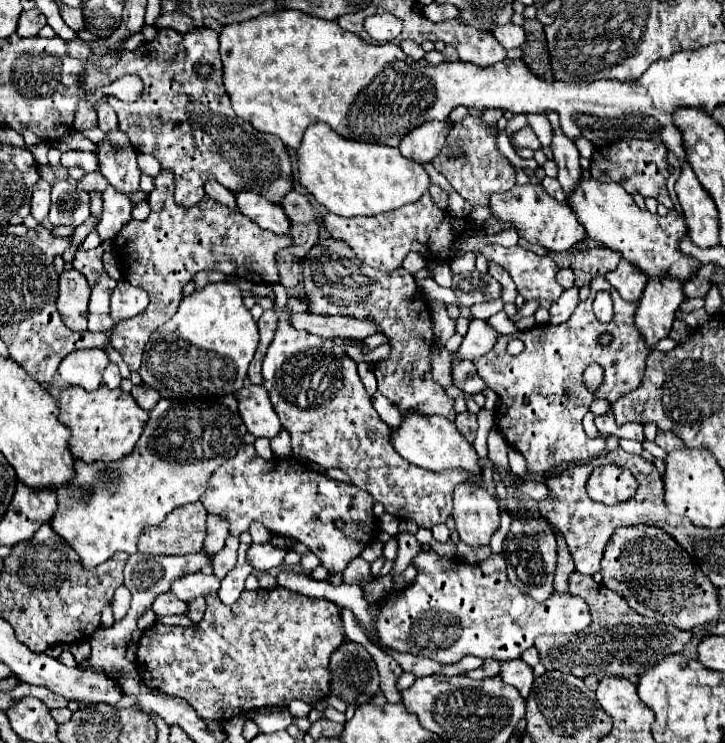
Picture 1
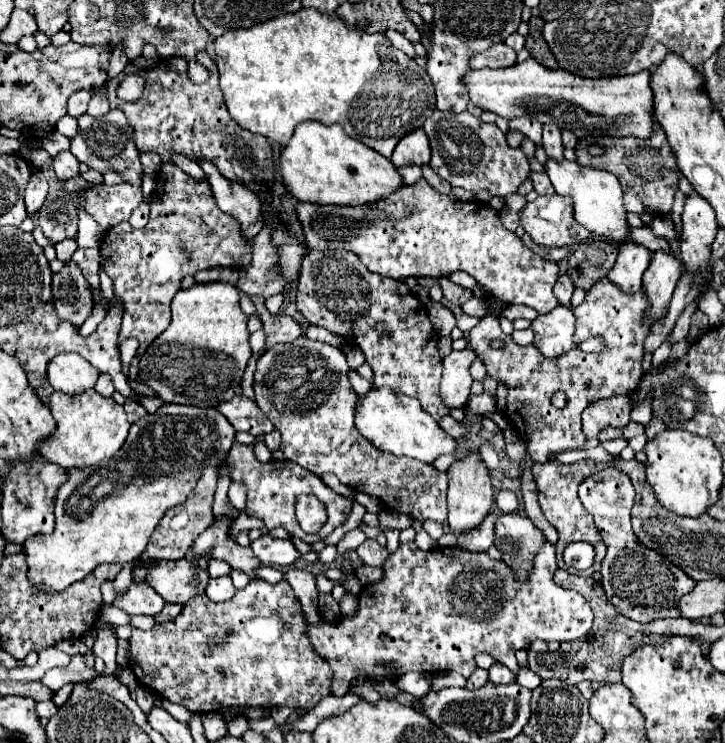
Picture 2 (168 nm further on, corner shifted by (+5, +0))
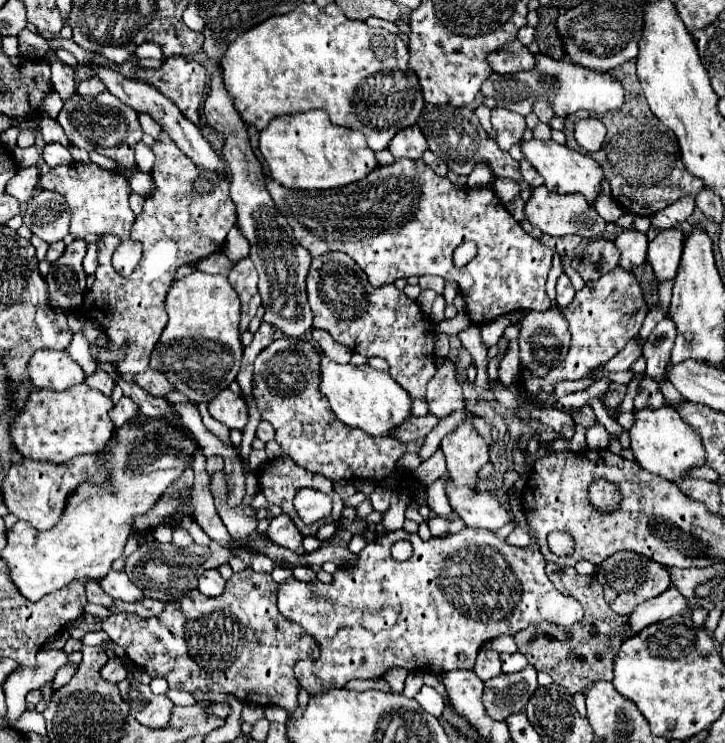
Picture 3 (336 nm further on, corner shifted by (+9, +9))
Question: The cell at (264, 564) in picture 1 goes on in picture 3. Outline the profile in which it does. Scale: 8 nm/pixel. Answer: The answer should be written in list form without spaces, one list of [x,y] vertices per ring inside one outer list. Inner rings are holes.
[[[280,514],[278,518],[272,518],[266,536],[270,542],[274,542],[278,546],[286,546],[286,548],[294,550],[296,554],[304,554],[304,546],[302,546],[304,536],[298,532],[298,528],[294,526],[294,522],[290,520],[288,514]]]

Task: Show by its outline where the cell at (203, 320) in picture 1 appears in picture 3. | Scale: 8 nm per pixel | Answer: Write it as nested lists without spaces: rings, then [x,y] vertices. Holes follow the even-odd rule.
[[[192,272],[190,276],[172,282],[166,296],[166,312],[168,326],[150,356],[150,366],[164,372],[176,390],[186,394],[192,404],[210,402],[228,388],[240,370],[240,300],[228,278]]]

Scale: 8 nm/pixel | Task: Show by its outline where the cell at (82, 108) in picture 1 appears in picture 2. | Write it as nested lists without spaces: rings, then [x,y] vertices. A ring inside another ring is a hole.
[[[80,91],[80,93],[74,93],[68,101],[68,115],[72,117],[80,117],[86,113],[86,107],[88,107],[88,101],[90,101],[90,93],[88,91]]]

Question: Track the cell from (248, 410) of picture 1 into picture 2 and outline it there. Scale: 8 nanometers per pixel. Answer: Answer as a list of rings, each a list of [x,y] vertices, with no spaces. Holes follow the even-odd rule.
[[[236,395],[230,401],[218,405],[218,411],[226,415],[226,419],[236,427],[236,431],[246,431],[254,437],[266,435],[274,429],[274,425],[264,417],[262,409],[248,397]]]

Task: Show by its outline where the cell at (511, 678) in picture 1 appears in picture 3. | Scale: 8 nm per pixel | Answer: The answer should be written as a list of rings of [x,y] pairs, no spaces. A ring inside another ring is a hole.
[[[482,648],[476,656],[476,664],[472,668],[476,672],[476,676],[480,680],[490,680],[494,676],[498,676],[502,670],[500,670],[500,656],[498,652],[490,650],[490,648]]]

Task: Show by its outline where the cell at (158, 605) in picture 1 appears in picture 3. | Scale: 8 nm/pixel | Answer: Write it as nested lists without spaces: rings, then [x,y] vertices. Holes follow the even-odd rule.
[[[114,570],[108,572],[108,576],[100,580],[100,586],[108,596],[112,596],[116,600],[136,602],[136,600],[144,598],[142,590],[138,586],[134,586],[124,572],[114,572]]]

